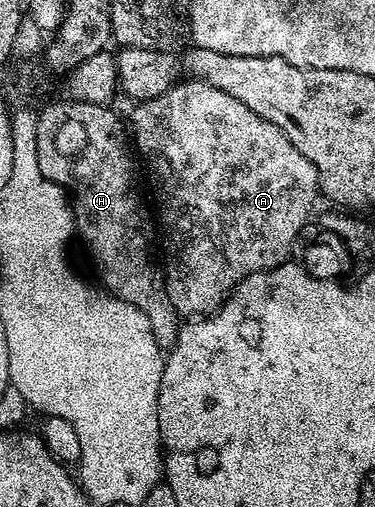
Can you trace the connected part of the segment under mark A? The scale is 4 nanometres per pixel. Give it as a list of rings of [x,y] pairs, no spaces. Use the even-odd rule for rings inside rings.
[[[183,80],[183,81],[182,81],[182,83],[180,83],[180,84],[173,84],[173,85],[172,85],[172,86],[171,86],[171,88],[170,88],[170,89],[168,89],[168,90],[167,90],[167,92],[165,92],[165,93],[164,93],[164,94],[160,94],[160,95],[159,95],[159,96],[157,96],[157,97],[156,97],[156,98],[152,98],[152,99],[151,99],[151,100],[144,100],[144,101],[141,101],[141,103],[139,103],[139,104],[138,104],[138,105],[137,105],[137,107],[135,107],[135,108],[138,108],[138,109],[136,109],[136,110],[135,110],[135,112],[134,112],[134,132],[133,132],[133,128],[132,128],[132,144],[133,144],[133,147],[134,147],[134,148],[135,148],[135,149],[136,149],[136,152],[137,152],[137,155],[138,155],[138,156],[139,156],[139,157],[140,157],[140,160],[141,160],[141,156],[140,156],[140,155],[142,155],[142,160],[143,160],[143,162],[144,162],[144,163],[146,163],[146,172],[147,172],[147,174],[148,174],[148,175],[150,175],[150,188],[151,188],[151,190],[152,190],[152,191],[154,191],[154,204],[155,204],[155,206],[156,206],[156,207],[158,207],[158,220],[159,220],[159,222],[160,222],[160,223],[162,223],[162,244],[163,244],[163,246],[164,246],[164,247],[166,247],[166,272],[165,272],[165,268],[164,268],[164,283],[165,283],[165,286],[166,286],[166,293],[167,293],[167,294],[168,294],[168,298],[169,298],[169,299],[170,299],[170,301],[171,301],[171,302],[172,302],[172,306],[173,306],[173,307],[174,307],[174,308],[175,308],[175,310],[177,310],[177,311],[178,311],[178,315],[179,315],[179,317],[182,317],[182,318],[205,318],[205,317],[207,317],[207,316],[209,316],[209,315],[211,315],[211,314],[213,314],[213,313],[215,313],[215,312],[217,312],[217,311],[218,311],[218,309],[219,309],[219,308],[221,308],[221,307],[222,307],[222,304],[223,304],[223,302],[225,302],[225,301],[226,301],[226,299],[227,299],[227,298],[228,298],[228,297],[230,297],[230,294],[231,294],[231,292],[233,292],[233,291],[234,291],[234,288],[235,288],[235,286],[237,286],[237,285],[238,285],[238,284],[239,284],[239,283],[240,283],[240,282],[244,282],[244,278],[248,278],[248,277],[249,277],[249,276],[251,276],[251,275],[252,275],[252,274],[256,274],[256,273],[257,273],[257,272],[267,272],[267,271],[268,271],[268,270],[272,270],[272,269],[273,269],[273,268],[275,268],[275,267],[276,267],[276,266],[280,266],[280,265],[281,265],[281,264],[284,264],[284,263],[287,263],[287,261],[289,261],[289,260],[290,260],[290,259],[291,259],[291,256],[290,256],[290,251],[292,251],[292,250],[293,250],[293,251],[295,251],[295,248],[296,248],[296,245],[297,245],[297,242],[298,242],[298,237],[299,237],[299,236],[301,236],[301,235],[303,235],[303,232],[304,232],[304,229],[305,229],[305,228],[302,228],[302,227],[304,227],[304,226],[305,226],[305,224],[306,224],[306,219],[308,219],[308,218],[309,218],[309,216],[310,216],[310,211],[312,211],[312,210],[313,210],[313,208],[314,208],[314,199],[316,199],[316,198],[317,198],[317,199],[319,199],[319,196],[320,196],[320,189],[319,189],[319,187],[318,187],[318,175],[317,175],[317,174],[316,174],[316,166],[312,166],[312,162],[308,162],[308,158],[304,158],[304,154],[300,154],[300,150],[296,150],[296,146],[292,146],[292,142],[288,142],[288,138],[287,138],[287,137],[286,137],[286,136],[285,136],[285,134],[284,134],[284,133],[282,133],[282,131],[280,131],[280,129],[279,129],[279,128],[277,128],[277,127],[276,127],[276,126],[272,126],[272,122],[264,122],[264,118],[260,118],[260,114],[252,114],[252,110],[248,110],[248,106],[244,106],[244,102],[236,102],[236,98],[232,98],[232,94],[224,94],[224,90],[216,90],[216,86],[208,86],[208,85],[207,85],[207,84],[205,84],[205,83],[204,83],[204,82],[200,82],[200,81],[199,81],[199,80]]]

